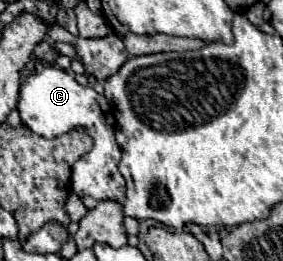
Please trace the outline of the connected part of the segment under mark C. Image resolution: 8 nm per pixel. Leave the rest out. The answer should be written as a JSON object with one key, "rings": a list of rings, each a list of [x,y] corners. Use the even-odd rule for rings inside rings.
{"rings":[[[49,65],[25,81],[19,91],[17,109],[23,125],[41,137],[55,137],[71,129],[83,129],[93,139],[93,149],[73,165],[71,189],[79,197],[91,195],[97,201],[125,201],[125,179],[117,169],[121,161],[121,149],[115,141],[115,117],[103,95],[99,95],[93,87],[79,85],[67,71]]]}

